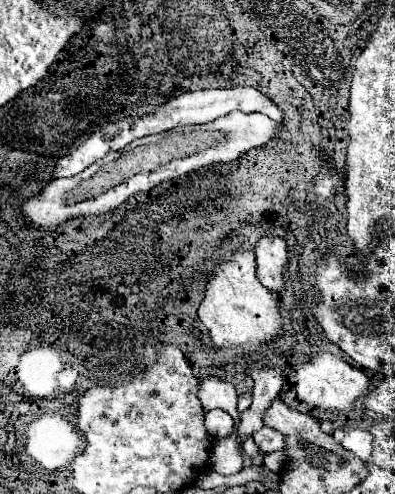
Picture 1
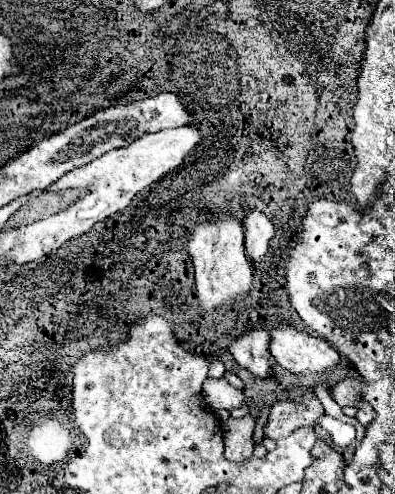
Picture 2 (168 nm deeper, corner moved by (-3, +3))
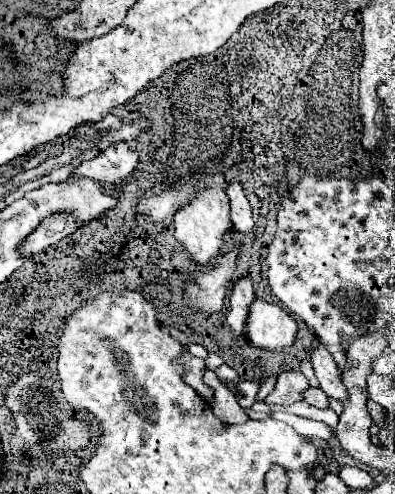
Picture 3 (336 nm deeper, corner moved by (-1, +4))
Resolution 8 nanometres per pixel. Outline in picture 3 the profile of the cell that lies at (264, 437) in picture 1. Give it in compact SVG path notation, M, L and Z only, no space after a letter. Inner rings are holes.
M282 372L278 376L276 388L266 396L266 404L270 406L288 406L288 404L296 404L302 402L302 394L308 390L308 380L302 372Z

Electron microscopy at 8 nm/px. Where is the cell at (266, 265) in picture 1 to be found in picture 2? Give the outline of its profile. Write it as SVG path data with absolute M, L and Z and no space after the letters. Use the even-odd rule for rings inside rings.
M248 209L244 213L244 245L246 245L246 255L252 261L262 261L266 251L268 251L268 243L274 237L274 225L270 223L270 219L256 211L256 209Z

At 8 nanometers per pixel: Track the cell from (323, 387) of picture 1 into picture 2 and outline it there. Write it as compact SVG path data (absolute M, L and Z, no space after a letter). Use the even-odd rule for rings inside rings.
M286 323L270 329L268 351L272 351L278 365L302 375L334 371L340 363L340 355L324 339L312 337Z

